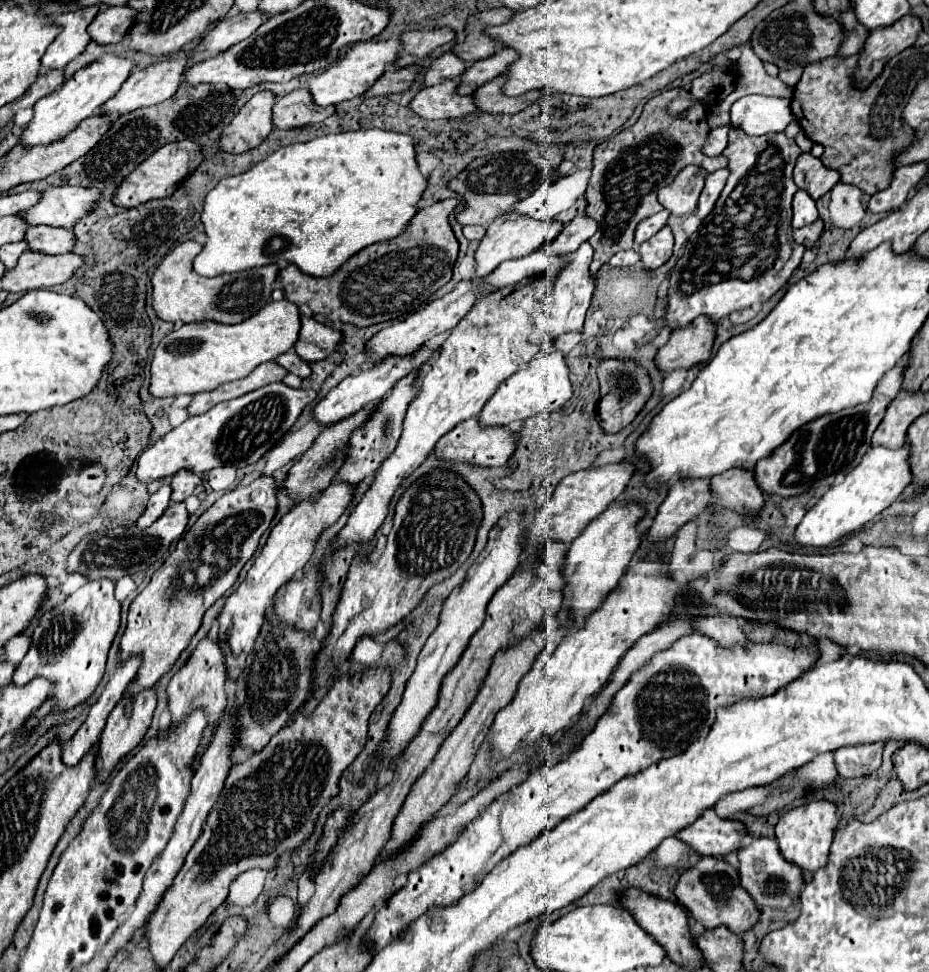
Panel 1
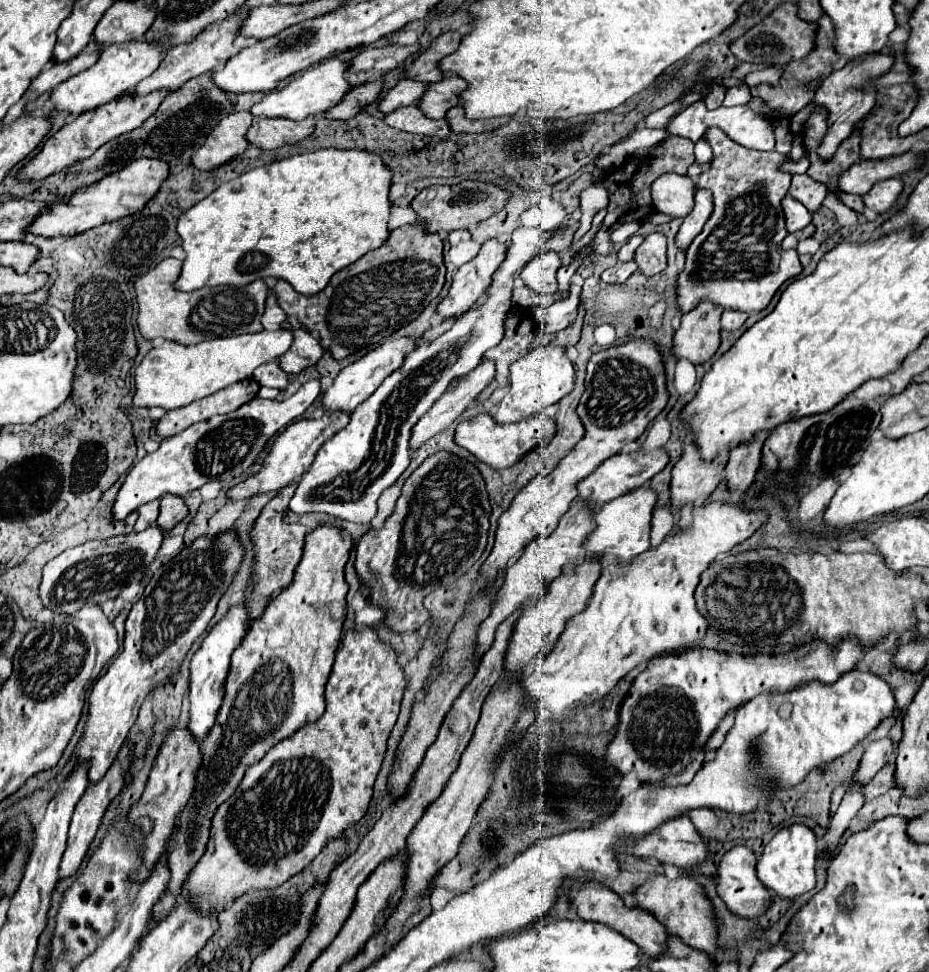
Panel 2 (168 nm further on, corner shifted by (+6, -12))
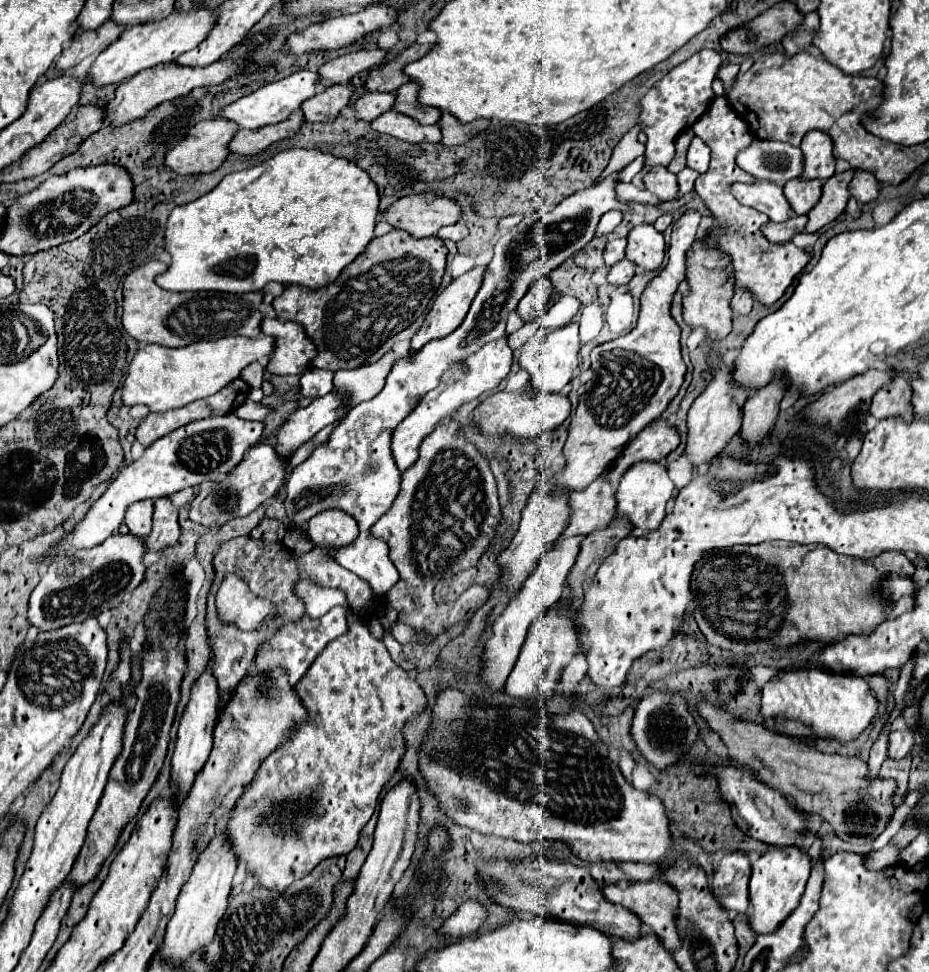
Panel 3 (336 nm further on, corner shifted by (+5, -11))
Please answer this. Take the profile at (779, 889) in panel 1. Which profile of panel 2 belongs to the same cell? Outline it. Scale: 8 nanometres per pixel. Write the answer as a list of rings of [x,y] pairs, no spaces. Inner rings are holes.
[[[747,846],[731,848],[719,862],[717,894],[727,904],[729,912],[733,912],[741,918],[755,918],[761,912],[765,912],[767,906],[771,904],[771,894],[767,894],[767,890],[763,890],[763,884],[759,882],[759,878],[755,878],[755,862],[757,862],[755,854]]]

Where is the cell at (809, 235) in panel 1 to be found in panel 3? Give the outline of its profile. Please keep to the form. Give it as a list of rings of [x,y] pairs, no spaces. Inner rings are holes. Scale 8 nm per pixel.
[[[792,217],[784,223],[766,223],[764,225],[764,235],[768,237],[768,241],[772,243],[788,243],[792,241],[792,237],[800,231],[804,231],[808,223],[808,217]]]

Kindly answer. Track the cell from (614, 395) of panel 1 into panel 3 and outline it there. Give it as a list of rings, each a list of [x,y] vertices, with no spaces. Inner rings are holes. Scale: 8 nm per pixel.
[[[686,209],[672,225],[672,239],[668,249],[668,265],[660,271],[642,293],[642,309],[636,329],[630,333],[602,343],[592,349],[594,377],[584,385],[576,413],[570,421],[568,441],[564,445],[566,467],[554,483],[556,495],[582,491],[596,477],[600,477],[624,451],[624,447],[676,397],[686,365],[680,357],[680,327],[670,317],[670,301],[678,283],[686,277],[686,253],[698,237],[700,211]]]

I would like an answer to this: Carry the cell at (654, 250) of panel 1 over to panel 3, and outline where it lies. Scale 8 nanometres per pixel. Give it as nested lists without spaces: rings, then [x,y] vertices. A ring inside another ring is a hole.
[[[636,225],[628,235],[626,257],[646,271],[656,271],[664,259],[664,235],[654,225]]]

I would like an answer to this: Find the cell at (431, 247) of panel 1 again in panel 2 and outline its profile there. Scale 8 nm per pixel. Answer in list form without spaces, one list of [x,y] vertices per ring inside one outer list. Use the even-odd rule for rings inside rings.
[[[407,224],[391,230],[387,242],[383,242],[379,250],[361,258],[355,266],[339,270],[323,292],[303,296],[283,280],[277,282],[273,292],[287,316],[295,316],[307,330],[313,330],[315,336],[319,334],[321,346],[335,360],[343,360],[413,322],[427,304],[439,296],[443,282],[445,264],[439,234],[427,234],[421,226]]]

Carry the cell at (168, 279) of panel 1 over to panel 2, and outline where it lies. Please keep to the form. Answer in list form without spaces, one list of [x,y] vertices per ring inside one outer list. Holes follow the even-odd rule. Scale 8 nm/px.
[[[165,258],[161,264],[151,268],[135,282],[135,294],[139,304],[137,328],[145,340],[165,338],[187,346],[203,340],[263,330],[261,314],[265,310],[267,298],[267,286],[263,280],[253,282],[251,286],[243,286],[239,290],[231,286],[219,286],[211,290],[195,290],[191,294],[183,294],[171,286],[171,282],[179,278],[179,266],[181,260]]]

